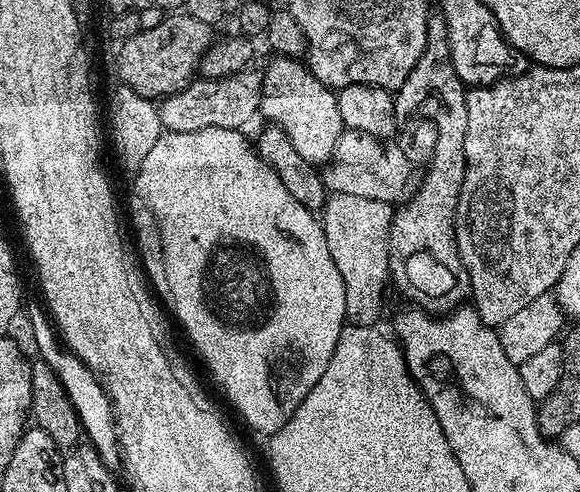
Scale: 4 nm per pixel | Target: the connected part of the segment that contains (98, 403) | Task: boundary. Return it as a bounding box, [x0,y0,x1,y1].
[24,303,123,474]

